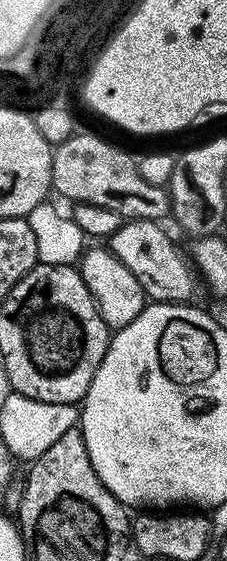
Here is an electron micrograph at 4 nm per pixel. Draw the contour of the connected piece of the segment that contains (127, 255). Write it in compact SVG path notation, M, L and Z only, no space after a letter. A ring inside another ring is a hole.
M127 220L107 238L107 248L120 262L125 263L134 275L134 279L138 279L138 283L144 289L145 298L153 302L191 302L192 296L196 293L196 285L192 282L193 268L161 227L162 225L157 221Z

